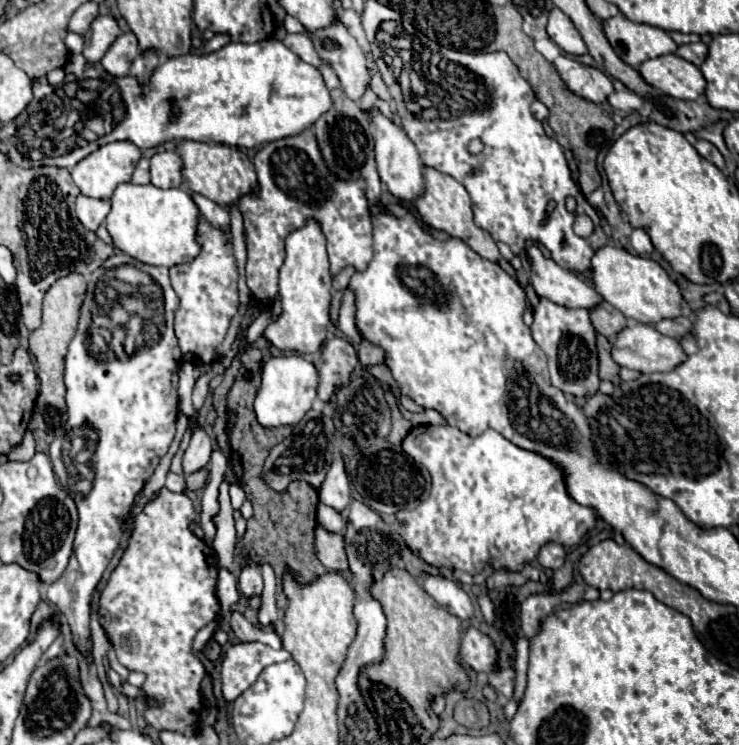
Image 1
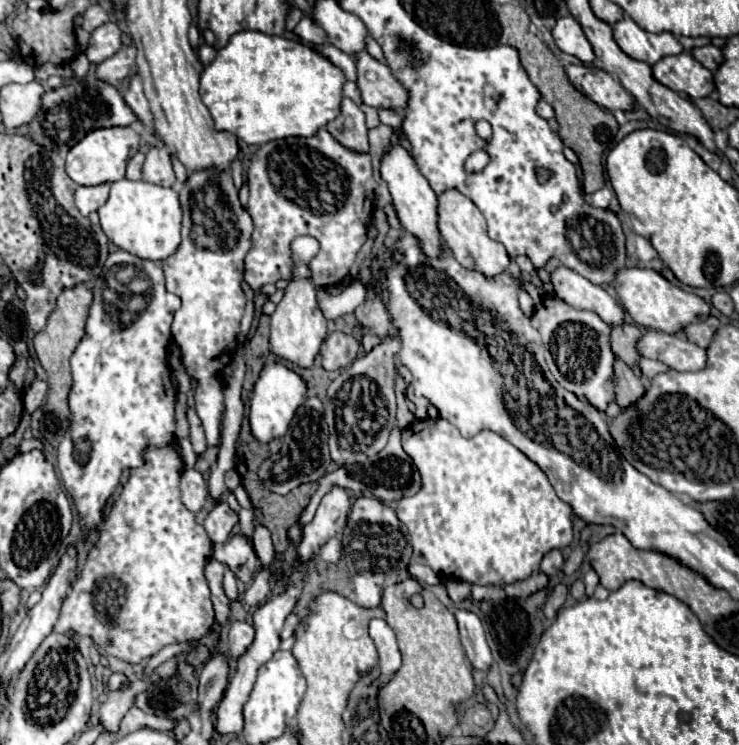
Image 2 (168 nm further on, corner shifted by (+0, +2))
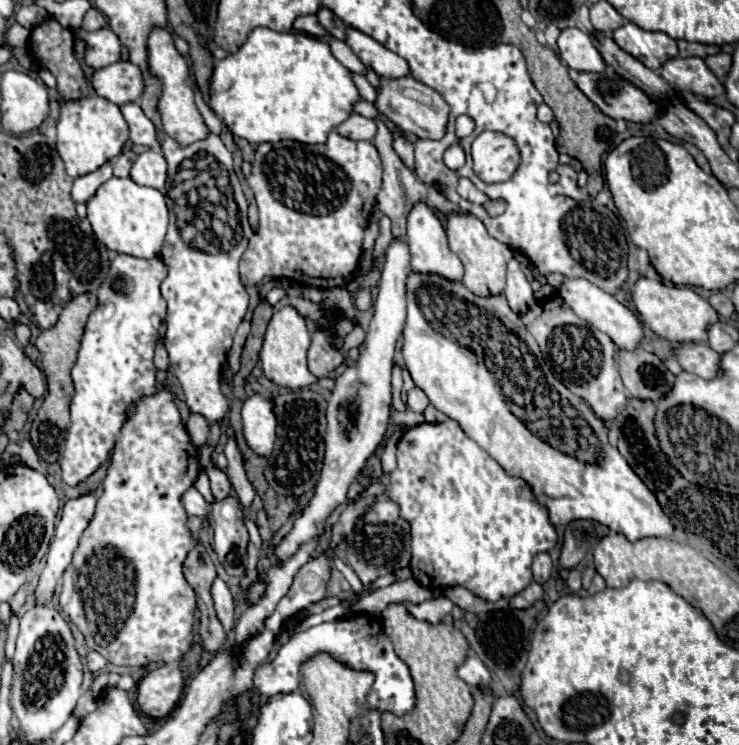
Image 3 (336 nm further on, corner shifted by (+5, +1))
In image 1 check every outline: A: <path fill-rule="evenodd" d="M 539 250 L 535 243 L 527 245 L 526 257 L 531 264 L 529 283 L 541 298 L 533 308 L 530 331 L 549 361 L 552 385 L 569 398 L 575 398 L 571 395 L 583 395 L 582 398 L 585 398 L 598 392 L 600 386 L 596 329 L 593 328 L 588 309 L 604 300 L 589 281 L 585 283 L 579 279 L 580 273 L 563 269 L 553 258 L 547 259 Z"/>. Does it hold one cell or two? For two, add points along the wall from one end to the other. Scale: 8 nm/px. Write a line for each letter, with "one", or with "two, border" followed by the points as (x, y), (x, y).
A: two, border (541, 298), (547, 298), (564, 306), (587, 309)

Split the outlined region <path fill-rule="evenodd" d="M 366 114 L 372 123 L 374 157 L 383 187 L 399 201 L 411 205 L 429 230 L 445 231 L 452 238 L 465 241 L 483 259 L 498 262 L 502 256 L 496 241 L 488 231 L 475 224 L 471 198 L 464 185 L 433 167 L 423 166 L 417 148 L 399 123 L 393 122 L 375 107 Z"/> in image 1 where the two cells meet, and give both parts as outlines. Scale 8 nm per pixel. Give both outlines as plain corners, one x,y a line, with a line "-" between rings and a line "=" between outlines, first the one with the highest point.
371,107
366,114
370,118
374,132
374,157
376,159
377,171
383,187
388,189
399,201
413,206
416,197
423,194
424,166
420,160
419,152
413,141
409,139
407,132
403,130
399,123
393,122
391,118
386,117
379,109
=
424,166
423,178
423,194
416,197
412,206
423,224
429,230
445,231
452,238
462,239
483,259
498,262
502,256
496,241
489,235
488,231
475,224
471,198
464,185
450,175
440,173
437,169
429,166

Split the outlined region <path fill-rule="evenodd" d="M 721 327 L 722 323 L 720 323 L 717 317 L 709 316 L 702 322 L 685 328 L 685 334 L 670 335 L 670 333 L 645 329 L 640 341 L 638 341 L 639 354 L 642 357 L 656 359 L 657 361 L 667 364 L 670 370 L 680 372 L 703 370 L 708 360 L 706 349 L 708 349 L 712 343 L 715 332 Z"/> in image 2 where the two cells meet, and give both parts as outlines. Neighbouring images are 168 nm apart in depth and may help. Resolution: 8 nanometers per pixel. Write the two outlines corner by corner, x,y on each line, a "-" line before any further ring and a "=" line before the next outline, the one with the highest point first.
709,316
707,319
700,323
690,325
685,328
684,337
687,337
692,343
696,343
698,347
708,349
712,340
714,339
715,332
722,327
717,317
=
645,329
638,341
639,354
648,359
661,361
670,370
695,372
707,365
707,351
689,341
684,334
670,335
661,331

